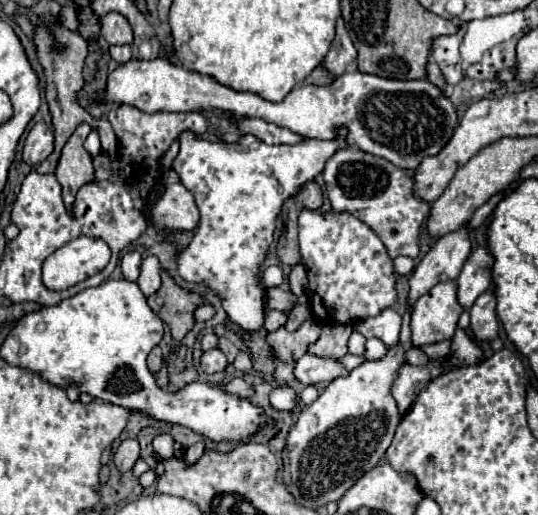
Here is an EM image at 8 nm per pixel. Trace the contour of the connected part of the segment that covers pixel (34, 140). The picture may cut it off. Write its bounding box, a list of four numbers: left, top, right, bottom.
[22,123,54,165]

